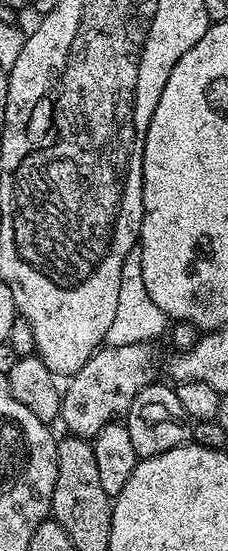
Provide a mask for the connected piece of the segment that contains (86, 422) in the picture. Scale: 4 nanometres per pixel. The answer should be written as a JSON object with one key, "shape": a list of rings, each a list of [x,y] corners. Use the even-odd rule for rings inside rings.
{"shape":[[[148,344],[134,346],[101,346],[82,366],[72,373],[63,389],[63,400],[59,419],[73,436],[95,438],[107,424],[124,418],[134,402],[135,396],[144,387],[153,383],[152,352]]]}

